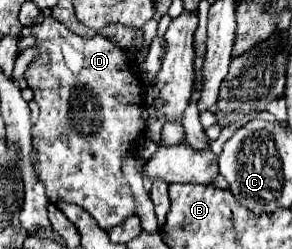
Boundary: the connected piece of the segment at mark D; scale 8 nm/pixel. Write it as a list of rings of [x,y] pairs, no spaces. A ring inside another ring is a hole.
[[[45,16],[41,24],[35,24],[31,34],[37,38],[37,60],[27,66],[25,80],[35,94],[35,102],[41,108],[39,120],[31,128],[35,148],[35,174],[39,182],[43,182],[49,202],[61,200],[67,204],[77,204],[85,208],[103,230],[109,230],[115,224],[123,222],[129,214],[135,214],[133,194],[121,172],[121,160],[137,146],[147,128],[145,120],[141,118],[141,112],[145,108],[141,96],[143,88],[139,80],[127,82],[127,64],[133,60],[105,36],[75,36],[53,16]]]

